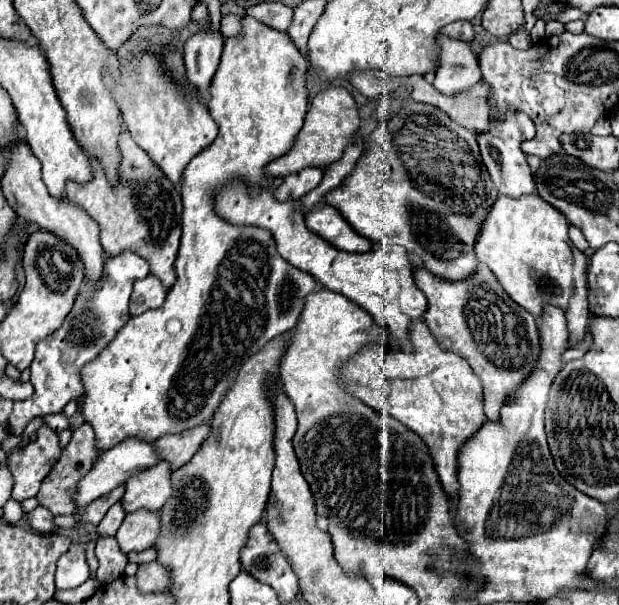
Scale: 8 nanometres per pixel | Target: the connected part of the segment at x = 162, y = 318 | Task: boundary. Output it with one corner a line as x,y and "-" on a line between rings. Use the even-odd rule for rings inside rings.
244,17
244,33
242,37
236,37
236,39
226,39
224,41
224,51
222,51
222,57
220,57
220,67
212,79
212,85
210,85
210,91
208,91
208,97
206,97
206,105
208,105
208,111
212,115
212,119
218,123
218,137
212,141
212,145
208,145
204,151
200,151
190,163
188,167
184,169
184,175
182,175
182,185
180,185
180,193
182,193
182,203
184,203
184,215
182,215
182,239
180,239
180,251
178,251
178,259
174,263
174,271
178,275
174,287
168,291
168,299
166,303
160,307
160,309
154,309
154,311
146,311
142,315
136,315
136,317
130,317
130,321
120,329
120,333
116,335
116,339
92,361
88,363
84,369
82,369
82,383
86,387
86,395
84,395
84,405
82,405
82,413
84,413
84,419
86,423
90,423
94,427
94,433
96,433
96,447
100,447
102,451
106,449
112,449
114,445
118,445
120,441
128,439
128,437
142,437
144,441
156,441
158,437
166,435
166,433
182,433
186,429
192,429
192,427
198,427
198,425
204,425
212,419
214,411
218,409
224,393
232,387
232,383
236,381
238,377
238,371
240,371
240,365
244,365
252,355
256,355
270,339
274,339
276,335
284,333
284,331
290,331
298,325
298,319
302,315
302,309
304,309
304,303
306,303
306,297
314,291
320,291
320,283
310,275
310,273
302,273
300,269
296,269
294,265
286,263
280,253
276,251
276,243
272,239
272,235
260,227
250,227
250,225
232,225
228,223
226,219
222,219
218,213
216,213
216,195
222,187
226,187
228,183
232,181
242,181
252,195
260,193
266,183
268,183
268,177
266,177
266,167
268,163
272,163
274,159
280,159
282,155
286,155
294,141
296,141
296,135
300,133
302,125
304,125
304,117
306,117
306,111
308,111
308,89
306,89
306,59
304,55
292,45
290,37
286,33
280,33
276,29
270,29
266,25
262,25
260,21
254,21
252,17
-
292,67
298,67
298,73
294,77
294,81
290,81
290,71

